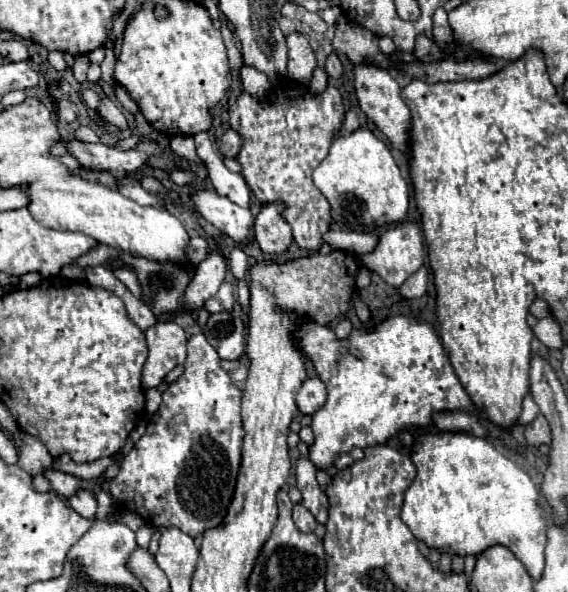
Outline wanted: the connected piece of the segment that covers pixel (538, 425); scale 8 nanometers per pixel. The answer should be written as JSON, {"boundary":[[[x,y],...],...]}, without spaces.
{"boundary":[[[539,414],[531,424],[525,426],[525,440],[529,446],[551,444],[551,428],[543,414]]]}

